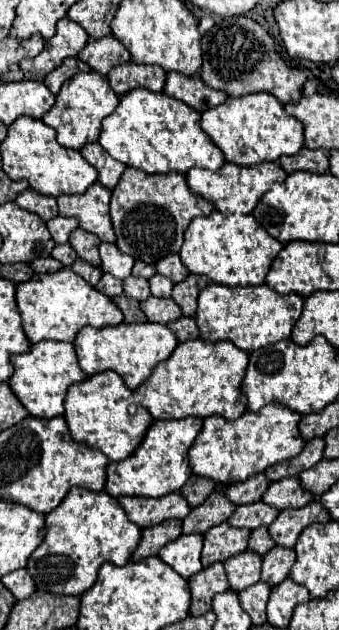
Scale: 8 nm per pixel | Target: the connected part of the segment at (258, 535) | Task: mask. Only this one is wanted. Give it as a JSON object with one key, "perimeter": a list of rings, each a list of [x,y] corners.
{"perimeter":[[[261,526],[261,528],[255,528],[255,530],[251,532],[249,548],[247,548],[247,550],[257,552],[257,554],[261,554],[261,556],[263,556],[263,554],[267,554],[273,546],[275,546],[275,542],[273,542],[273,538],[269,536],[267,526]]]}

